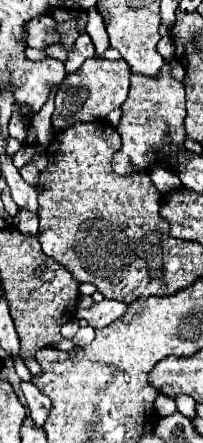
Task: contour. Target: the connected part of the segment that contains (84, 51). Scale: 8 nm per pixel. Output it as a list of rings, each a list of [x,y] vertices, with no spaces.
[[[80,33],[76,43],[74,43],[74,49],[68,53],[68,65],[66,65],[66,71],[76,71],[80,67],[80,63],[84,63],[86,59],[94,57],[94,45],[92,45],[92,39],[86,35],[86,33]]]

